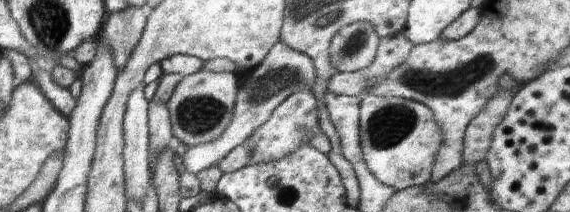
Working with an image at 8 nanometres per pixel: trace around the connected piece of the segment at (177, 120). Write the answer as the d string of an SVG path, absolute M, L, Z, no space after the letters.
M198 72L182 76L167 101L174 139L192 148L219 139L231 123L239 81L235 72Z

